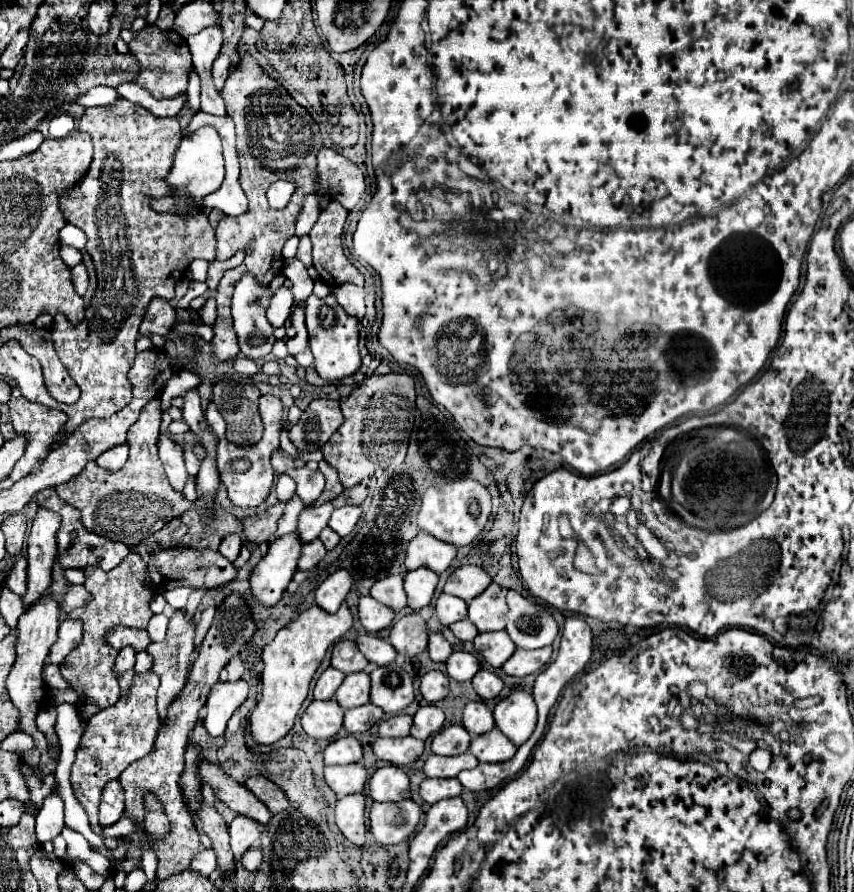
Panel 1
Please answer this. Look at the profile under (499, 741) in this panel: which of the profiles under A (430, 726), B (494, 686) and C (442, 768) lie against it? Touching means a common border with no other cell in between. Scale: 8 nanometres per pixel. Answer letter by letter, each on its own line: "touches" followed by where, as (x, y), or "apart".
A: apart
B: apart
C: touches (473, 755)

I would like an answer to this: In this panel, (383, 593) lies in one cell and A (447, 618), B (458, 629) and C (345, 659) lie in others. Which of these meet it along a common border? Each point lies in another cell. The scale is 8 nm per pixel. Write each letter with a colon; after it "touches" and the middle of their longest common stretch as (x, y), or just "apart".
A: apart
B: apart
C: apart

